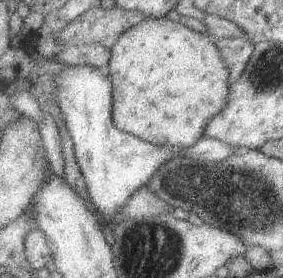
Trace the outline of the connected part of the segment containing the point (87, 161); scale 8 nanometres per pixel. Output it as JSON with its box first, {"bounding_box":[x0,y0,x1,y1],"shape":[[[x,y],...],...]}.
{"bounding_box":[56,65,238,228],"shape":[[[90,65],[65,66],[65,70],[56,77],[56,82],[58,106],[62,116],[61,121],[66,124],[67,130],[73,139],[76,162],[84,176],[89,200],[94,206],[101,224],[108,228],[114,227],[118,222],[121,222],[119,215],[123,213],[123,208],[127,206],[132,195],[142,189],[143,186],[148,185],[156,172],[164,166],[164,163],[180,157],[188,157],[200,162],[220,162],[231,157],[238,150],[229,143],[210,137],[202,137],[196,144],[186,148],[159,145],[120,130],[113,118],[114,83],[111,76],[103,75],[98,67],[95,68]]]}

